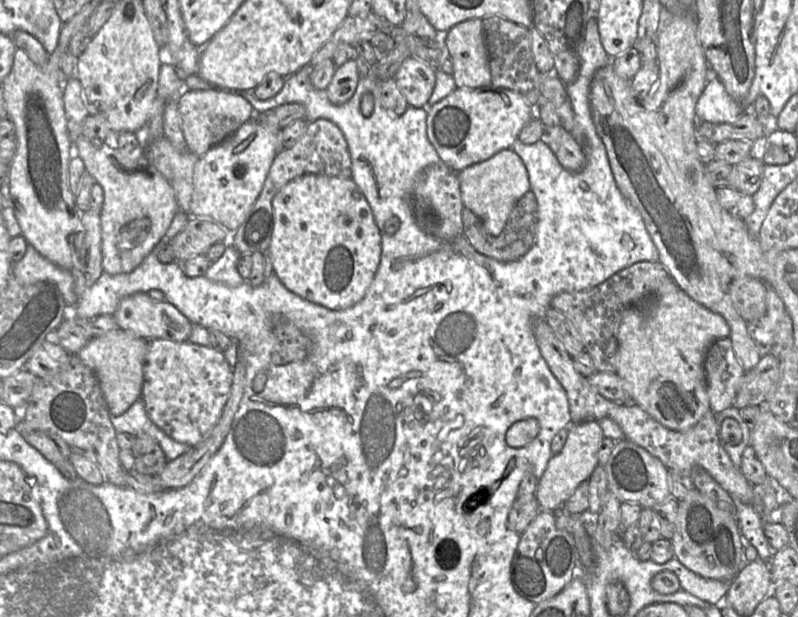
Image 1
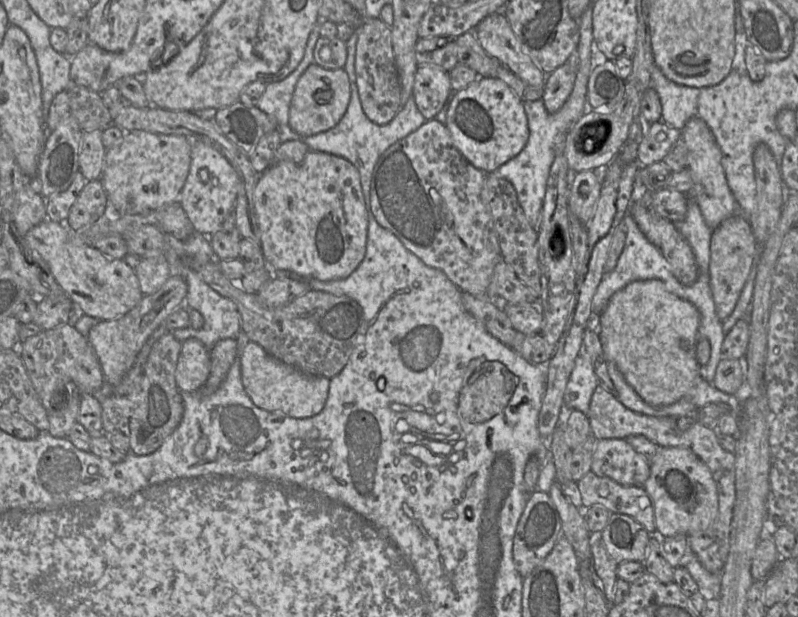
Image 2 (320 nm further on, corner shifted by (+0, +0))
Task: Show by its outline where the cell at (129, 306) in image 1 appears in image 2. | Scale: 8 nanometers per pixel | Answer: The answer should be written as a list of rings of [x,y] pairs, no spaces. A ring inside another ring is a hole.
[[[46,219],[23,237],[28,248],[48,265],[55,281],[84,315],[114,320],[131,311],[143,298],[134,270],[124,259],[110,259],[97,248],[74,237],[65,223]]]

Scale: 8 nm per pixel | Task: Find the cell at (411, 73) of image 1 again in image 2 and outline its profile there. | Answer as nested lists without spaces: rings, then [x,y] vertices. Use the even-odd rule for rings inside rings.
[[[434,64],[418,66],[411,97],[426,121],[436,119],[450,93],[449,72]]]

